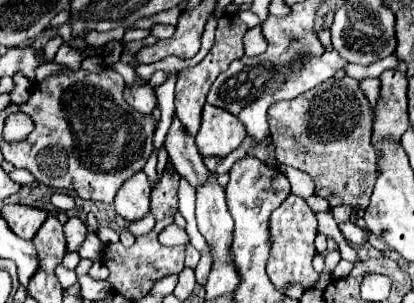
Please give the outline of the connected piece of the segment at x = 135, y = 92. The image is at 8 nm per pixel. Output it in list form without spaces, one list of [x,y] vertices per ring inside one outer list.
[[[151,86],[125,88],[123,96],[129,106],[133,106],[137,112],[143,112],[145,116],[149,116],[153,112],[153,108],[157,106],[157,98],[155,98],[155,92]]]

